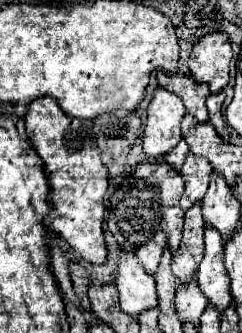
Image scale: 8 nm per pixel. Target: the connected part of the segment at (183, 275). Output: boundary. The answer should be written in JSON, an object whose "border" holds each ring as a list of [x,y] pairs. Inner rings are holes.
{"border":[[[195,202],[195,206],[185,212],[185,228],[179,254],[171,260],[171,270],[179,282],[187,282],[197,274],[199,262],[203,258],[203,224],[201,202]]]}

